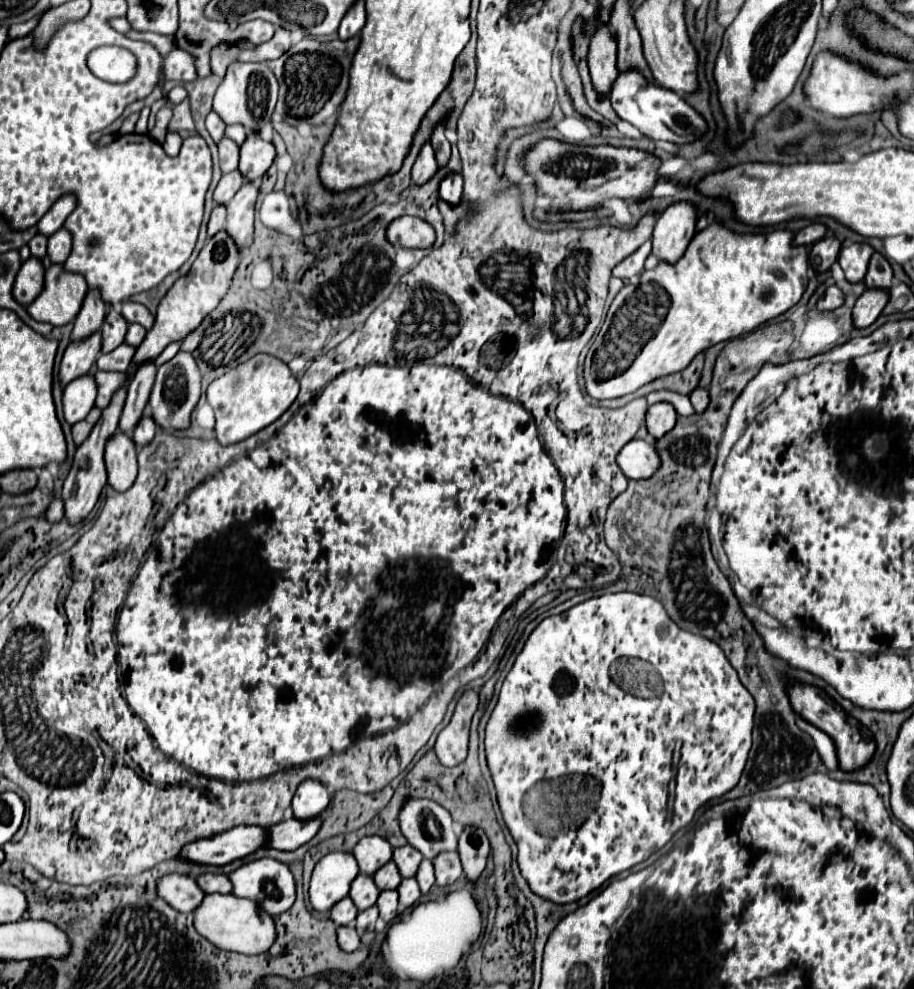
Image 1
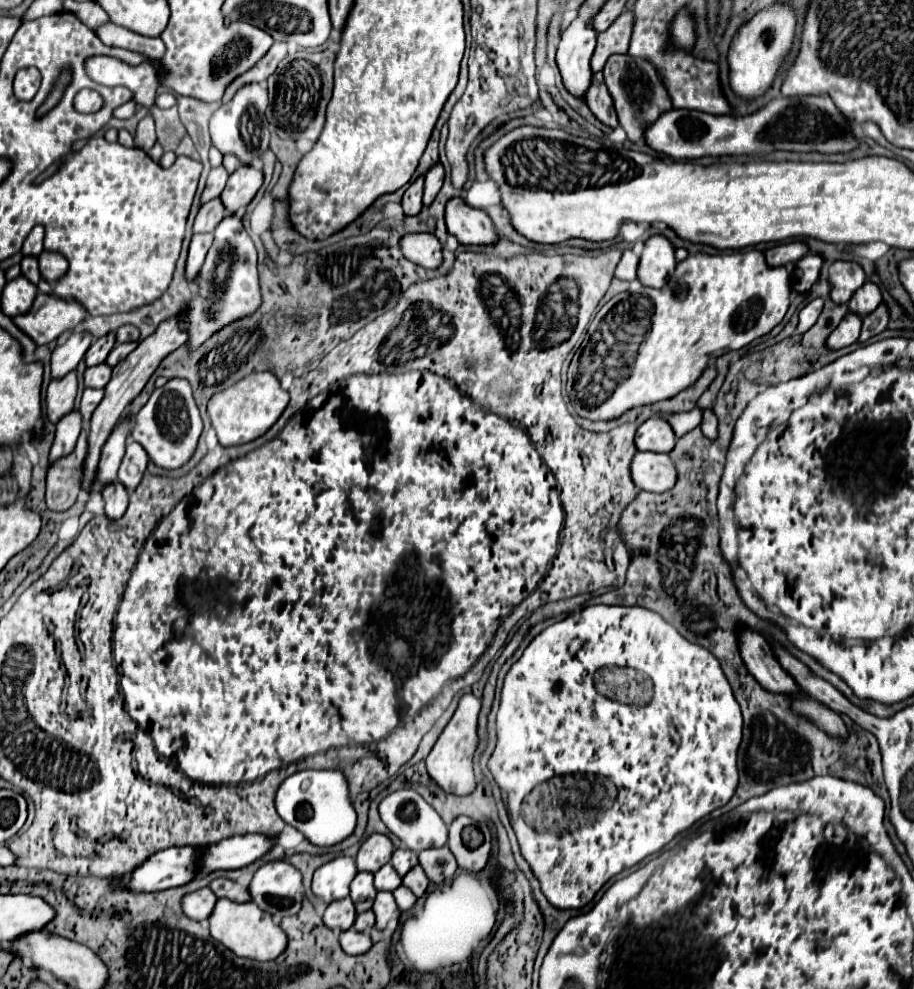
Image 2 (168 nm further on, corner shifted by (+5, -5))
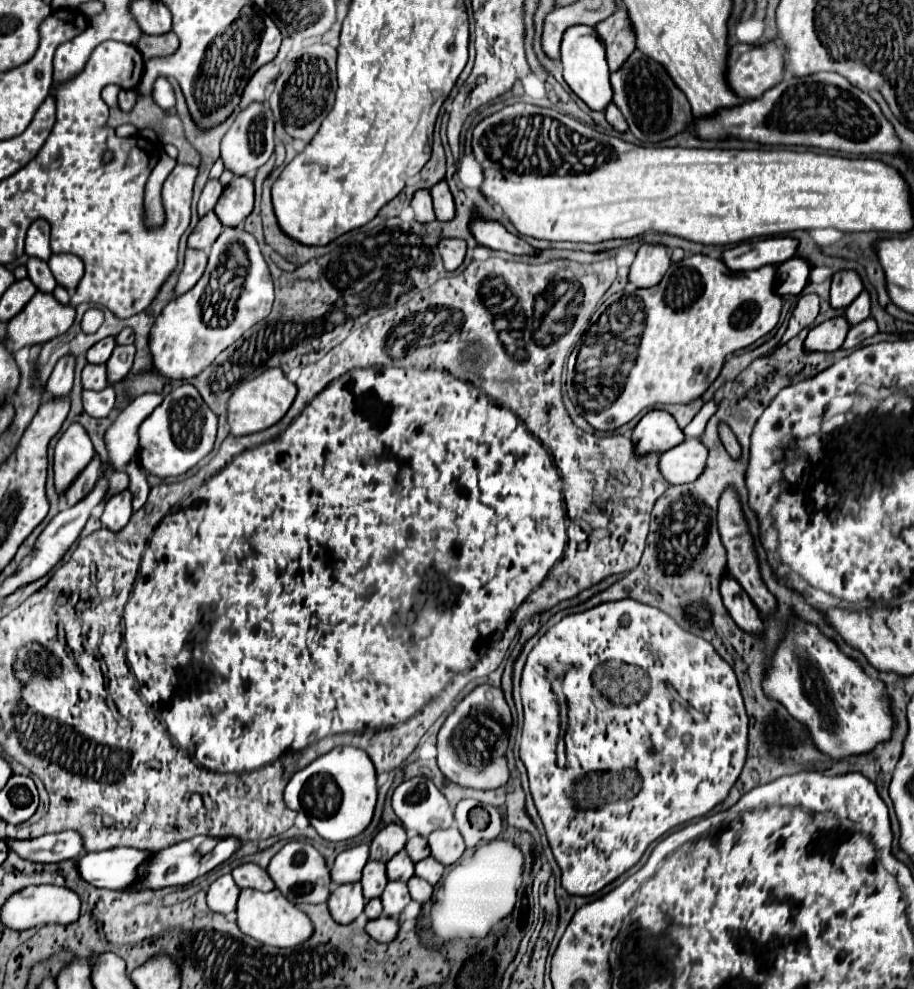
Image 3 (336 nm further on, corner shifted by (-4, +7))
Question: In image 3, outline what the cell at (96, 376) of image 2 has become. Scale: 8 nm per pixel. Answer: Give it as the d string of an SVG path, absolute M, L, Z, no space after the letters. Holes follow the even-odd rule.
M87 363L83 369L83 389L93 389L93 391L101 391L105 389L109 383L105 383L105 365L93 365Z

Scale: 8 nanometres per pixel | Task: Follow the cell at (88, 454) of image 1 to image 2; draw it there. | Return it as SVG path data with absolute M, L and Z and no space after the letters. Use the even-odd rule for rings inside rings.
M176 317L160 323L160 327L156 329L156 335L150 335L150 339L144 339L124 361L120 361L114 369L112 369L112 379L110 383L106 385L106 395L102 399L102 403L98 405L98 409L94 411L92 415L92 421L90 421L90 435L88 435L88 459L86 459L86 467L84 467L84 491L88 491L88 483L92 481L92 473L96 473L96 461L100 459L100 451L102 451L102 445L106 443L110 431L116 427L118 419L122 417L124 409L134 401L134 397L144 389L146 381L150 379L150 375L156 371L156 367L160 365L160 361L176 351L178 347L182 347L186 343L186 335L178 331L178 325L176 325Z

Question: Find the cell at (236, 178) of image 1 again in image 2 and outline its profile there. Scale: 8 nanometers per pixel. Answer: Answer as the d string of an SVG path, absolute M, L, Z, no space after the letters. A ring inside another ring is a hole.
M212 199L212 203L204 203L194 219L194 233L212 233L216 225L226 217L226 211L220 207L220 199Z

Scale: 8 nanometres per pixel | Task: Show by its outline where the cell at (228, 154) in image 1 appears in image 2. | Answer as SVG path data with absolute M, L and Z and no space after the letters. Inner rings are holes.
M224 167L212 169L210 175L208 175L208 181L206 181L206 189L204 189L202 197L200 197L200 205L210 201L210 199L216 199L220 195L220 191L224 189L226 181L228 181L228 173L226 173Z

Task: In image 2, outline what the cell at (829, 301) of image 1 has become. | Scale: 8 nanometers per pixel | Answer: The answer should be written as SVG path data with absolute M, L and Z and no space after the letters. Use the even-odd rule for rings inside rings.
M812 299L812 301L798 313L798 327L796 327L798 333L806 333L806 331L816 323L818 315L822 313L822 305L824 305L822 299Z

